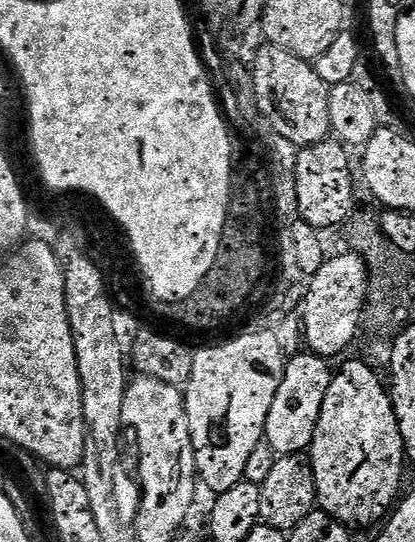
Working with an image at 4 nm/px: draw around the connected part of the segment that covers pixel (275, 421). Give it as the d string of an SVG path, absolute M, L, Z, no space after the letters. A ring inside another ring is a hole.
M303 352L287 359L282 376L282 384L274 396L274 404L270 404L270 416L266 416L264 425L264 437L270 444L270 448L275 450L277 455L282 454L302 454L311 447L314 440L314 432L318 428L318 416L322 412L322 400L326 400L326 392L332 383L334 373L329 359L320 357L319 354Z

